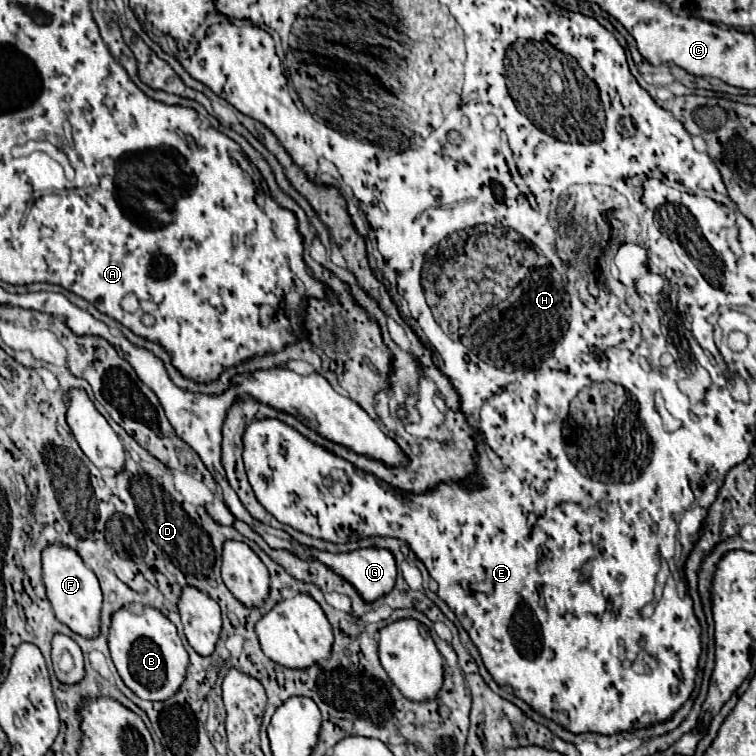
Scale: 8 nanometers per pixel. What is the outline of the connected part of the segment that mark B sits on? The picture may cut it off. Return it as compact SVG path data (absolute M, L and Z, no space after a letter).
M127 608L117 610L111 622L109 650L125 686L143 700L163 702L171 698L185 680L189 656L177 636L177 628L159 610L147 608L145 616L133 616Z

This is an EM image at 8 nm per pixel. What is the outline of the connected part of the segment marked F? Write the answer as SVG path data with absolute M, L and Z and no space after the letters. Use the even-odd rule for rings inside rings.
M47 546L43 550L43 580L57 620L83 638L97 638L101 614L101 588L97 576L81 562L81 556L65 546Z

